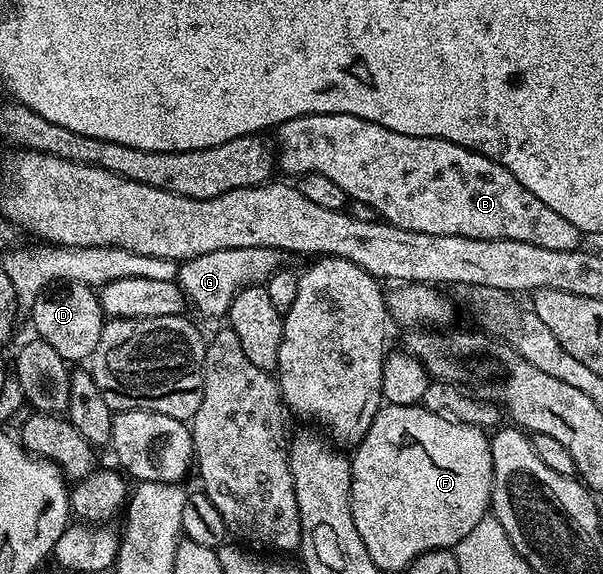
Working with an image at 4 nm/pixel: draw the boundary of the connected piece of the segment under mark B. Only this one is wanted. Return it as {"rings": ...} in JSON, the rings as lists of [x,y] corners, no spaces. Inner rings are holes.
{"rings":[[[306,114],[300,118],[291,118],[288,122],[283,122],[274,131],[275,138],[279,141],[279,156],[277,152],[277,166],[287,174],[298,176],[300,174],[320,174],[329,176],[333,184],[338,184],[346,192],[348,199],[369,204],[379,213],[380,219],[385,222],[391,222],[397,228],[409,228],[409,232],[429,232],[433,236],[469,236],[470,238],[480,238],[481,240],[521,240],[525,244],[537,244],[541,248],[553,248],[554,250],[573,250],[580,245],[581,235],[579,230],[565,216],[553,212],[549,204],[537,200],[533,192],[526,190],[499,162],[491,158],[486,158],[483,154],[478,154],[476,150],[470,150],[464,146],[453,144],[444,138],[426,138],[425,136],[405,136],[401,132],[393,132],[381,124],[373,124],[361,116],[349,116],[348,114]]]}

